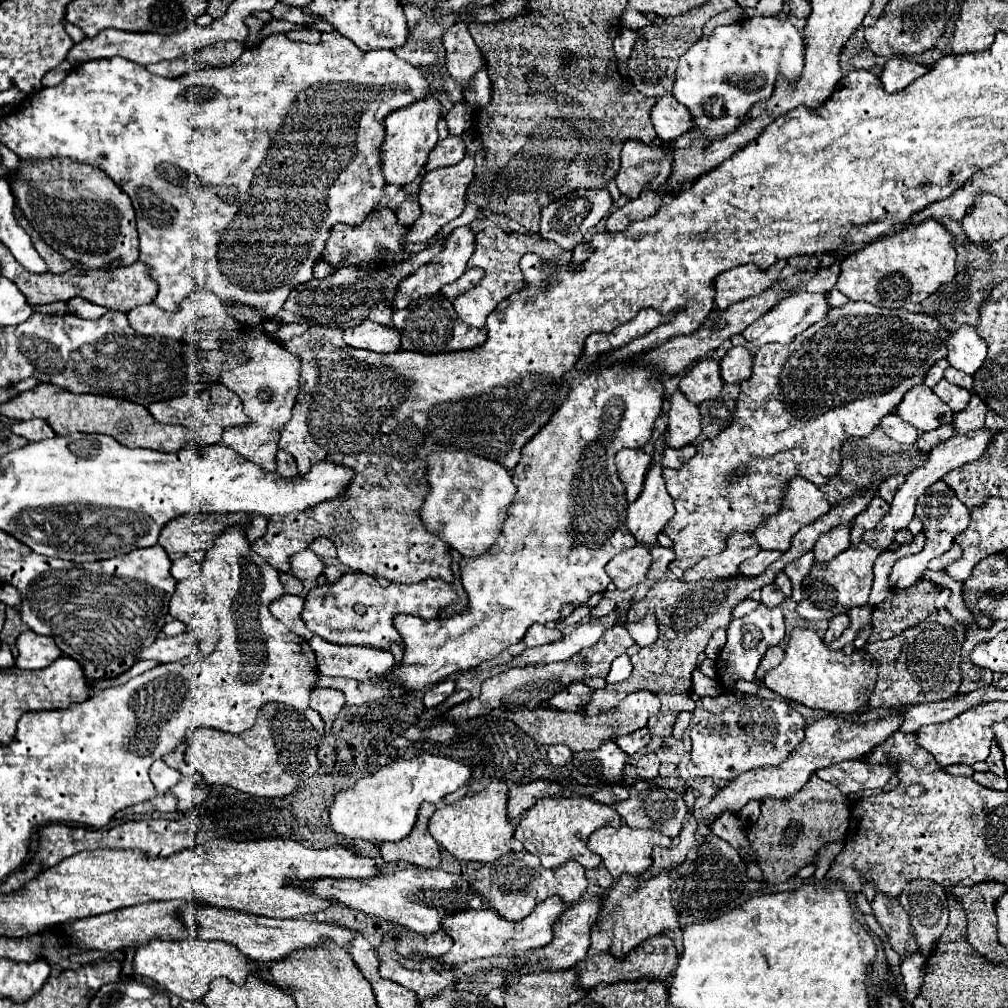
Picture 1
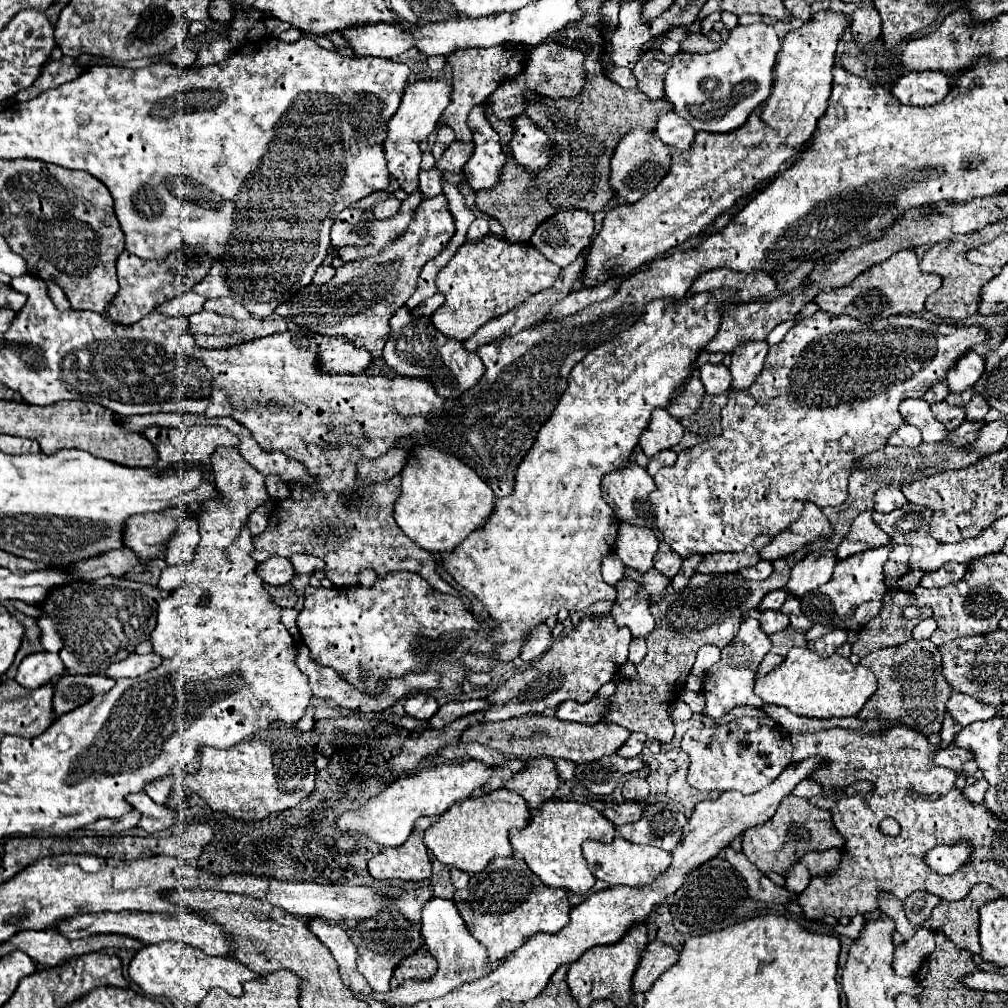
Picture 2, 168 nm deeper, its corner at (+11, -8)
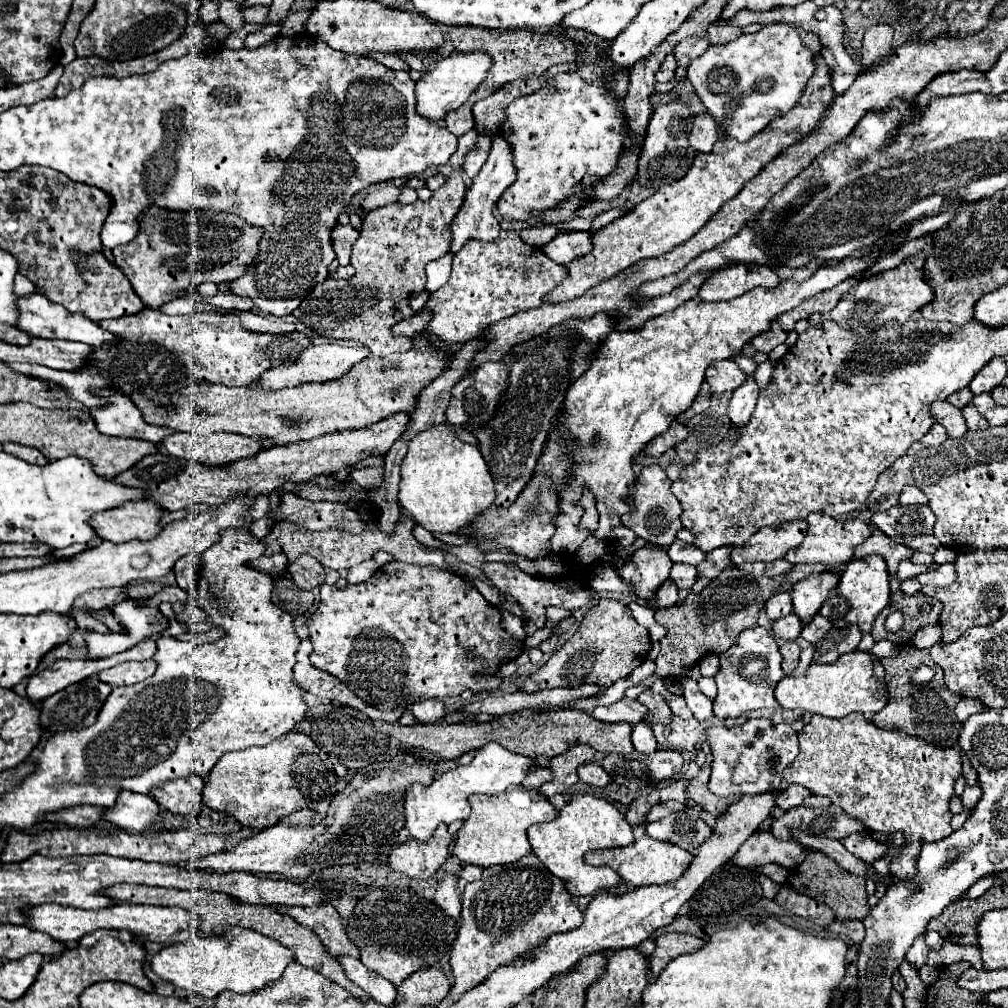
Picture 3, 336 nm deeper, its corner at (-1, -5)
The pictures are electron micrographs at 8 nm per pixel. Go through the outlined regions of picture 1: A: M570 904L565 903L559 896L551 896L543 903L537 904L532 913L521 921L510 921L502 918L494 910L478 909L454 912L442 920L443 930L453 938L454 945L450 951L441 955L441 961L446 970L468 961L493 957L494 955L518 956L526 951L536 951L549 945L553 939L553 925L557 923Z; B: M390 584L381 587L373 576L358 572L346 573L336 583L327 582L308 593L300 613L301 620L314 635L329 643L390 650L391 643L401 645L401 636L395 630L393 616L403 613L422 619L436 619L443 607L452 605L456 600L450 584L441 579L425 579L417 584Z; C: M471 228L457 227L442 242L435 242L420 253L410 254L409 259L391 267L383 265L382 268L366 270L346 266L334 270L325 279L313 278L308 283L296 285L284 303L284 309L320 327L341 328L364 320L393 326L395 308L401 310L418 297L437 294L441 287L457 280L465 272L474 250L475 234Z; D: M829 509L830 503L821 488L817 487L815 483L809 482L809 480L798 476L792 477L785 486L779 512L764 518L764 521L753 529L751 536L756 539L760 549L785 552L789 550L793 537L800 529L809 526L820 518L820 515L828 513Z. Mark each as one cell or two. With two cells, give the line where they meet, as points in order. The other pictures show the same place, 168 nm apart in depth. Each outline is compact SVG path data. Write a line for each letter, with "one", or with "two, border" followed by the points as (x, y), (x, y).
A: one
B: one
C: two, border (442, 242), (441, 248), (431, 261), (419, 266), (397, 284), (390, 301), (395, 307)
D: one

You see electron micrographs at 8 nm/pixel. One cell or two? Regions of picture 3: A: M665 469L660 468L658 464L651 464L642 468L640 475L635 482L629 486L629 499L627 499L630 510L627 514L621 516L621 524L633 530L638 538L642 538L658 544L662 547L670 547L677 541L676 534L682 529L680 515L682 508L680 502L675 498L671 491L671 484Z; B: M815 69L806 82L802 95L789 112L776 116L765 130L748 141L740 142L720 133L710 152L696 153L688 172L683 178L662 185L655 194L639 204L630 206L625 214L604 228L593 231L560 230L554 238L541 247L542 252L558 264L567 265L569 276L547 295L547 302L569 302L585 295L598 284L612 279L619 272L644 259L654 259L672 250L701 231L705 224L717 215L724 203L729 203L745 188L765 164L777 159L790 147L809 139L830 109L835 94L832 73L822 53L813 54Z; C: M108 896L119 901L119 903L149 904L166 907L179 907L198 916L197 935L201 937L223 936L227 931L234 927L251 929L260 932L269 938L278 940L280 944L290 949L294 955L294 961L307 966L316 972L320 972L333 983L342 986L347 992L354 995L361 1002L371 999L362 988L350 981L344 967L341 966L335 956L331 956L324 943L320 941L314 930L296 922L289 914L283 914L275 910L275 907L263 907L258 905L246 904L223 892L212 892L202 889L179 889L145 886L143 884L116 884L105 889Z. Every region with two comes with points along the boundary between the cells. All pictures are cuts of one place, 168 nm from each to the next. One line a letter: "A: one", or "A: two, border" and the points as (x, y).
A: one
B: two, border (593, 233), (592, 250), (566, 264)
C: one

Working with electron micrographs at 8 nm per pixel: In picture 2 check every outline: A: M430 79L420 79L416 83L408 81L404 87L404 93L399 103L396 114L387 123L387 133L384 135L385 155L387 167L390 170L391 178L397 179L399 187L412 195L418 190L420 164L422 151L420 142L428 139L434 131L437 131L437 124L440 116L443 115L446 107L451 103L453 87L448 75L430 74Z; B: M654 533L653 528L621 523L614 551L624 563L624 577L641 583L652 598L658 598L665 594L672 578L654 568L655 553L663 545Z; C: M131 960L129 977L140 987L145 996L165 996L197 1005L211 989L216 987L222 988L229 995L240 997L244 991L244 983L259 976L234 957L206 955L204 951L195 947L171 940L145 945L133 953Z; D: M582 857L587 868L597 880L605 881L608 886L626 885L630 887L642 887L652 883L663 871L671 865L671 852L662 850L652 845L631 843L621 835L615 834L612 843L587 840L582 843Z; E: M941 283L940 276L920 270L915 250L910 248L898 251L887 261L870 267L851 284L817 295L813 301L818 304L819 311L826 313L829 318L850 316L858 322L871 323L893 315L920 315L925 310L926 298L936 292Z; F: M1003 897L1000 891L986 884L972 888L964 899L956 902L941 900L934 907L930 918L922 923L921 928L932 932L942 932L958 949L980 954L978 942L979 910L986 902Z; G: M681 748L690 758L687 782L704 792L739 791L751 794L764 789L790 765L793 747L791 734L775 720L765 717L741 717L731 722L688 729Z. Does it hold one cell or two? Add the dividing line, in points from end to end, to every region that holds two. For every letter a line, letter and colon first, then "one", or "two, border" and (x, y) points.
A: one
B: two, border (625, 568), (629, 567), (642, 572), (653, 568)
C: one
D: one
E: one
F: one
G: one

